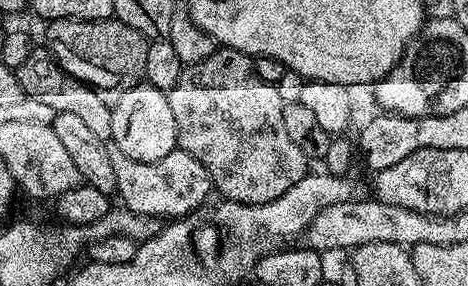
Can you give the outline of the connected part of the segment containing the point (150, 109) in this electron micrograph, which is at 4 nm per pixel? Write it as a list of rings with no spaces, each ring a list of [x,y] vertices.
[[[141,82],[123,89],[119,95],[112,104],[111,143],[115,148],[134,158],[134,162],[158,162],[158,158],[166,158],[166,154],[177,151],[174,113],[170,111],[167,92]]]

